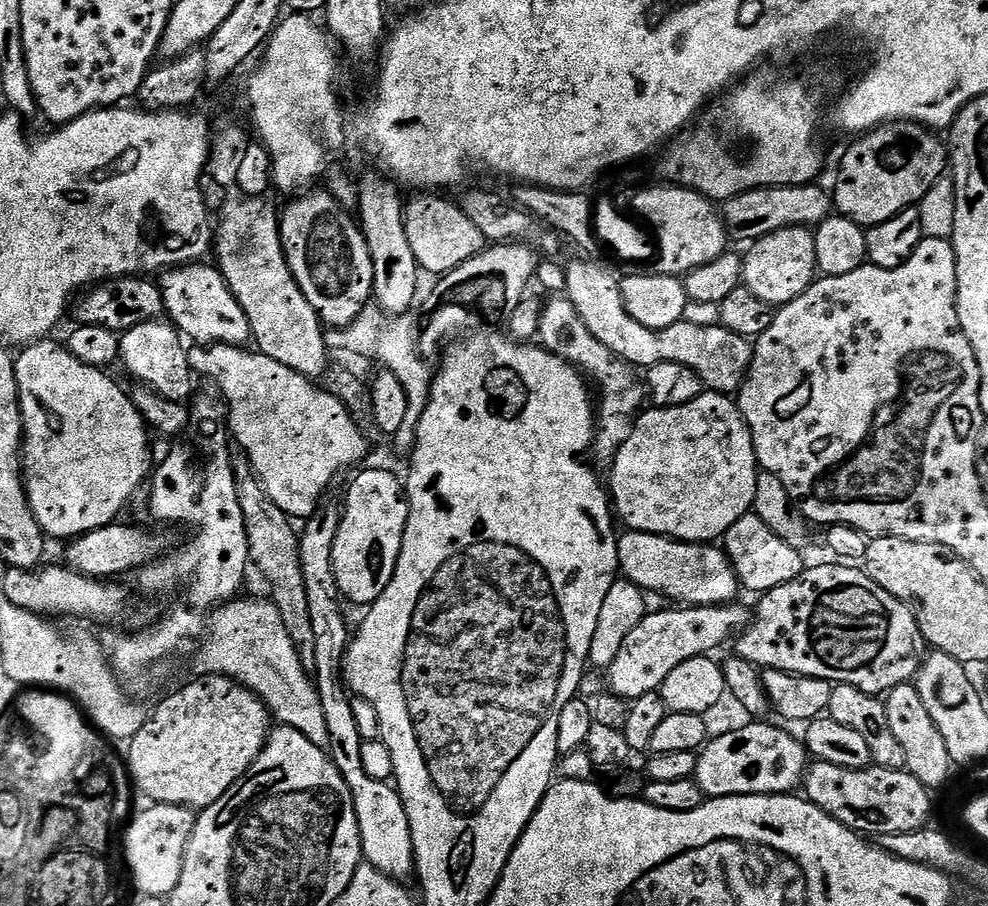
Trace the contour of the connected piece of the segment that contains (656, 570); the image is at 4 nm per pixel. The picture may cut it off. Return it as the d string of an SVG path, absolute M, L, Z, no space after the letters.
M625 531L617 539L618 562L620 572L629 581L643 589L645 593L657 592L660 596L669 596L669 601L683 602L688 606L703 606L705 604L726 604L737 599L736 592L741 591L740 582L732 568L728 555L723 547L706 544L687 544L684 540L671 540L668 536L646 534L645 532Z

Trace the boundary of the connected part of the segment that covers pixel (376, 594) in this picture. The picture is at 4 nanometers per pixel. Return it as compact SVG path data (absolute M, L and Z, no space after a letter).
M368 468L353 478L352 485L348 488L348 497L342 500L342 515L333 548L334 578L337 579L339 595L345 601L348 599L352 604L370 606L383 594L386 586L390 586L409 518L408 497L401 477L399 480L394 473L387 472L384 468Z

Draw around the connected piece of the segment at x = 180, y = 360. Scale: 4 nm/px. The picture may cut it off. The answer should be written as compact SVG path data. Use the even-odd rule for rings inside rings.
M167 319L142 322L123 333L120 336L119 363L124 364L125 370L136 379L136 382L143 387L152 388L173 402L184 399L187 401L193 395L194 373L188 361L188 348L175 324Z

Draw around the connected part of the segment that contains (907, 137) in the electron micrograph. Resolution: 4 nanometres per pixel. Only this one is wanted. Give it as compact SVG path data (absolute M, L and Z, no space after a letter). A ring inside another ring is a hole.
M894 120L879 128L865 132L857 144L848 148L840 160L840 173L834 187L834 208L855 224L871 226L881 224L902 210L919 205L922 199L945 175L950 156L946 144L935 131L911 120Z

